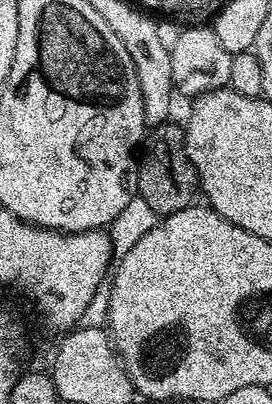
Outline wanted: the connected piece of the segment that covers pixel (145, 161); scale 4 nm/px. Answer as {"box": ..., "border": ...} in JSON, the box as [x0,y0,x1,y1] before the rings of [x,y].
{"box":[137,119,199,215],"border":[[[170,119],[163,122],[161,125],[154,125],[148,130],[147,136],[144,138],[143,144],[139,149],[139,160],[137,162],[137,193],[139,196],[147,203],[147,207],[151,207],[151,211],[155,215],[168,215],[174,213],[175,211],[183,211],[188,207],[188,205],[194,204],[195,198],[193,196],[198,196],[199,193],[199,182],[197,180],[197,172],[195,167],[191,163],[191,159],[187,155],[185,150],[185,131],[180,124],[176,125],[176,120]]]}

